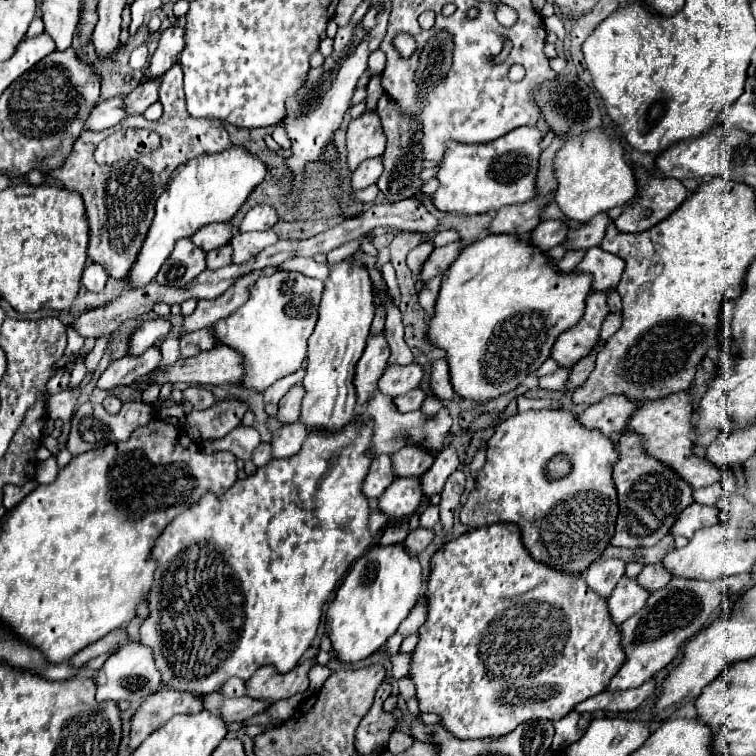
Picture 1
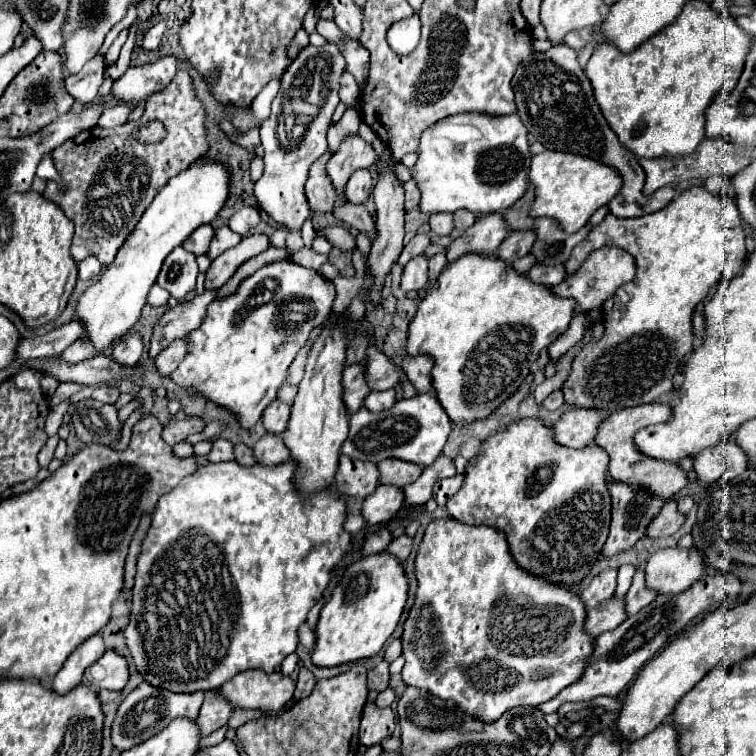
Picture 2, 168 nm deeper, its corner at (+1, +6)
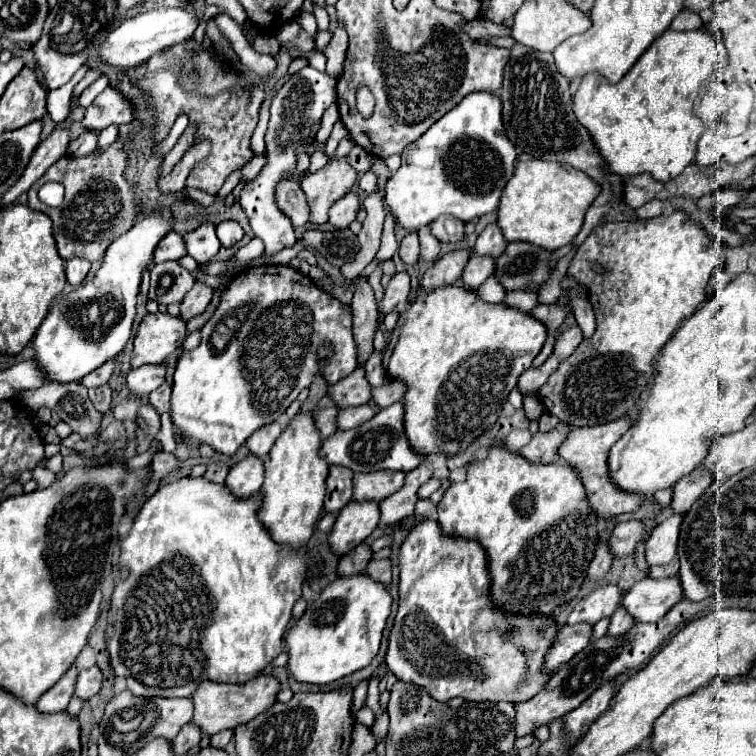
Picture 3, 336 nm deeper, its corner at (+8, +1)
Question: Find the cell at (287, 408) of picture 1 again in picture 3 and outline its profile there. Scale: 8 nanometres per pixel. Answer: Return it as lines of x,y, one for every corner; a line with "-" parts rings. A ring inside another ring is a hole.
274,421
274,423
266,425
266,429
258,429
258,433
252,433
250,439
246,441
246,445
248,445
250,453
254,453
258,457
266,457
280,433
282,433
282,427

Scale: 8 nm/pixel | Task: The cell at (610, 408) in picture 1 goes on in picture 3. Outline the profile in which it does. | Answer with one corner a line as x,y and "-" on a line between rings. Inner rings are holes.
558,423
548,433
536,433
532,435
532,441
520,449
520,455
532,463
554,463
558,461
558,445
566,441
568,431
570,431
570,425

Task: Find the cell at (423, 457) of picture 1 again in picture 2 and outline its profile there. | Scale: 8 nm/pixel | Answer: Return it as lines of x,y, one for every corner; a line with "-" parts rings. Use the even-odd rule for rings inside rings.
395,458
383,460
377,464
379,468
379,484
391,484
397,488
403,488
411,482
415,482
421,476
421,466
411,462
401,462

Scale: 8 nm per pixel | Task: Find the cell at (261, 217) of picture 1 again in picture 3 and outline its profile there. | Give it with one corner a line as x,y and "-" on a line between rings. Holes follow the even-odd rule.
228,219
228,221
222,221
216,225
216,235
218,235
222,247
234,247
244,237
244,231
238,221

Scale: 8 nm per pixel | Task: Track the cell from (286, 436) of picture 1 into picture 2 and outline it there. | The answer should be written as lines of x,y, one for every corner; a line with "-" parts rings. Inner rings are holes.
265,434
255,446
253,456
257,464
263,466
277,466
289,460
289,452
285,452
285,444
281,444
281,436

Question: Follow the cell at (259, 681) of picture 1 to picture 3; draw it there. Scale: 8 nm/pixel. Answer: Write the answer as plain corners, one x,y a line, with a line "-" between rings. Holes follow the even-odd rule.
260,675
250,679
248,683
218,683
218,681
202,681
198,691
194,693
194,717
192,723
202,729
204,735
214,735
222,729
234,729
240,723
248,723
264,709
270,709
276,703
276,695
280,693
280,683
272,675

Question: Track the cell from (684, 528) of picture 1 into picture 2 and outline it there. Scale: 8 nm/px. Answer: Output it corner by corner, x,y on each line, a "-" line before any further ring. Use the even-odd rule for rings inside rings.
665,502
663,508
659,510
659,514
645,528
645,536
647,538
671,536
681,528
683,522
685,522
685,516
677,512
677,504
675,502

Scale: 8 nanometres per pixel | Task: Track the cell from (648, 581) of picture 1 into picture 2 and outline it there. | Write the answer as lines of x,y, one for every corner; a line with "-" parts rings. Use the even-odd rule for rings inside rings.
635,572
633,584
625,596
625,612
627,616
635,616
641,608
645,608
655,596
645,588
645,572

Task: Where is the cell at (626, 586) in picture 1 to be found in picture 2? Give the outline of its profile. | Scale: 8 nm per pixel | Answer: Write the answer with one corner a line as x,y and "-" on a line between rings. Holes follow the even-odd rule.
613,598
613,600
607,600
605,604
599,604
597,608
589,610
587,618
585,618
585,632
591,638
597,638
599,634
603,634
607,630
617,628
627,618
623,606
625,606
623,600

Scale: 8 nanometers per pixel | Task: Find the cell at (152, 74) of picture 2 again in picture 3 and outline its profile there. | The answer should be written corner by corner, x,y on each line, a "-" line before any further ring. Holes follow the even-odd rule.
108,85
86,109
82,125
84,129
90,131
102,131
112,123
122,125
122,123
132,123
134,119
136,119
134,103
122,91

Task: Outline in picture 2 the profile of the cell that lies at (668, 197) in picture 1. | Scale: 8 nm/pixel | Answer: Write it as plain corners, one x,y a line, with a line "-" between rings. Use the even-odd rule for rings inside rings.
557,44
551,46
547,52
535,52
525,58
513,74
511,88
515,92
517,116
525,124
527,132
547,150
587,156
617,170
623,180
623,188
607,204
609,214
617,218
637,218
657,212
673,200
675,190
671,186
659,188
653,196
643,194
645,174
639,166
639,160
631,152
625,152
625,148
621,148
615,132
601,116
601,110
593,100
593,88
577,62
577,52
573,52
569,46

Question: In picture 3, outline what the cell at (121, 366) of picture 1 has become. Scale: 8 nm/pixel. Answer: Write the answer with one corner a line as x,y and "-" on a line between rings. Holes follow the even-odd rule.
150,313
138,325
132,351
132,367
166,361
176,351
178,341
186,337
186,319
170,313

